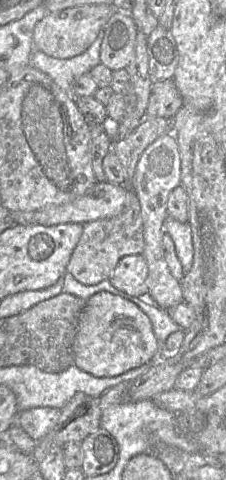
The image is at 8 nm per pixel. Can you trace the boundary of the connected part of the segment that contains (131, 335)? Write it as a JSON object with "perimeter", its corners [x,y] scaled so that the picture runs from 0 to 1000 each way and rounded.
{"perimeter":[[[469,606],[381,625],[323,719],[332,763],[420,785],[504,785],[664,754],[695,729],[673,675],[602,633]]]}

